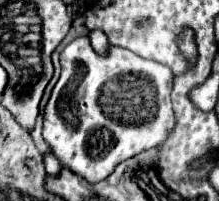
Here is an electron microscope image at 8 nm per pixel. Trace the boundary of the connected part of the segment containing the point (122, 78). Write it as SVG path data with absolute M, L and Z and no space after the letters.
M87 36L77 38L61 54L61 76L45 106L43 138L65 168L95 184L107 178L119 162L125 162L143 150L161 146L167 140L167 134L175 128L175 114L169 100L171 88L171 68L153 60L143 60L141 56L115 46L111 46L107 56L97 56Z

